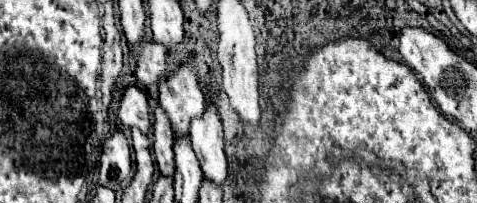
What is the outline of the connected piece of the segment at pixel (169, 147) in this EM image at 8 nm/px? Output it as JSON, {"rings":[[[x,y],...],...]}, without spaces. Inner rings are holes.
{"rings":[[[155,103],[153,109],[153,149],[155,149],[155,159],[159,165],[159,171],[163,175],[173,175],[175,171],[175,161],[173,161],[173,129],[169,123],[169,117],[161,109],[159,103]]]}

